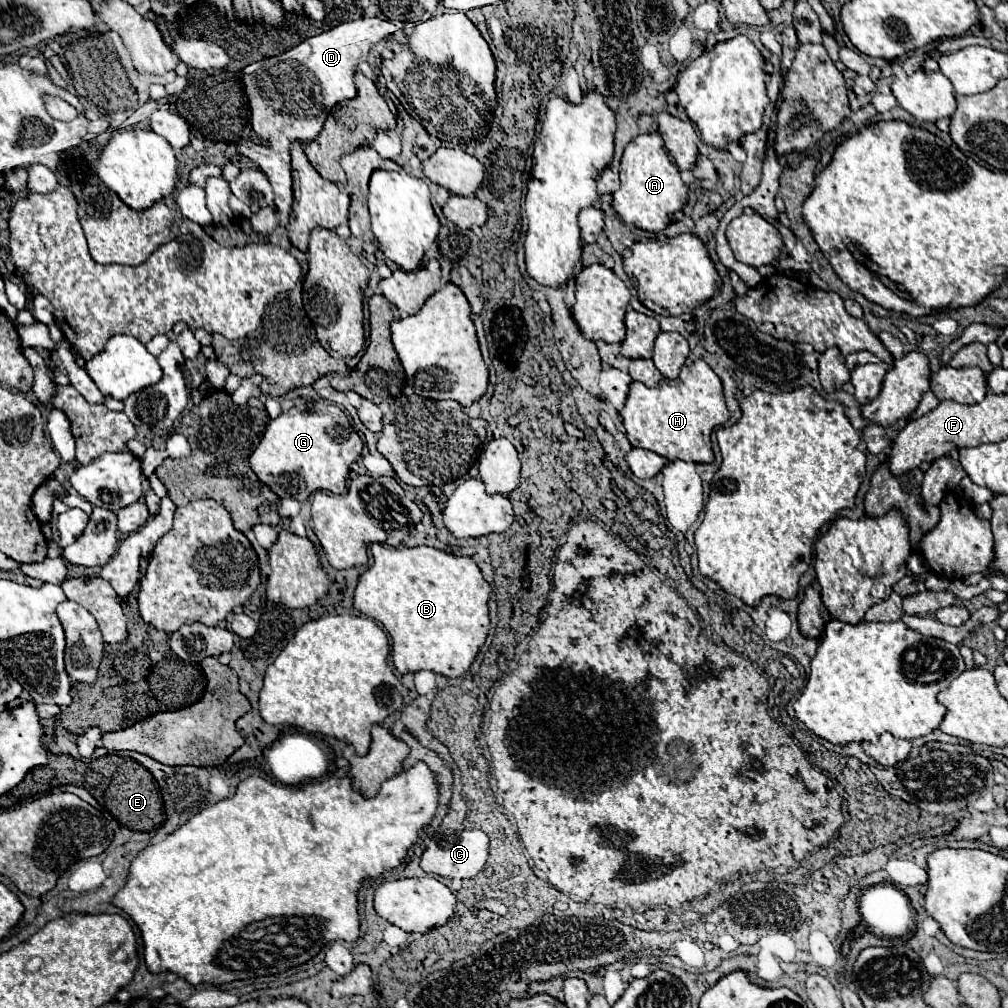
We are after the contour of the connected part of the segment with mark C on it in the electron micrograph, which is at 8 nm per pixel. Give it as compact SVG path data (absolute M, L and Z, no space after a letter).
M463 829L463 831L443 831L443 833L437 833L433 835L429 841L427 841L427 847L421 855L421 869L425 873L433 873L433 875L439 875L439 877L447 877L447 879L471 879L475 877L485 861L487 861L487 855L489 855L489 837L483 833L483 831L477 831L477 829Z

